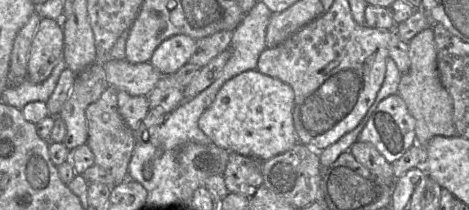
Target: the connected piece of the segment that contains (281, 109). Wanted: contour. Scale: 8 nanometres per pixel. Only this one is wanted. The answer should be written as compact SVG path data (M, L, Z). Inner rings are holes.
M257 69L248 70L224 83L213 103L200 116L198 126L213 144L229 153L266 161L299 142L293 107L294 91L290 85Z

